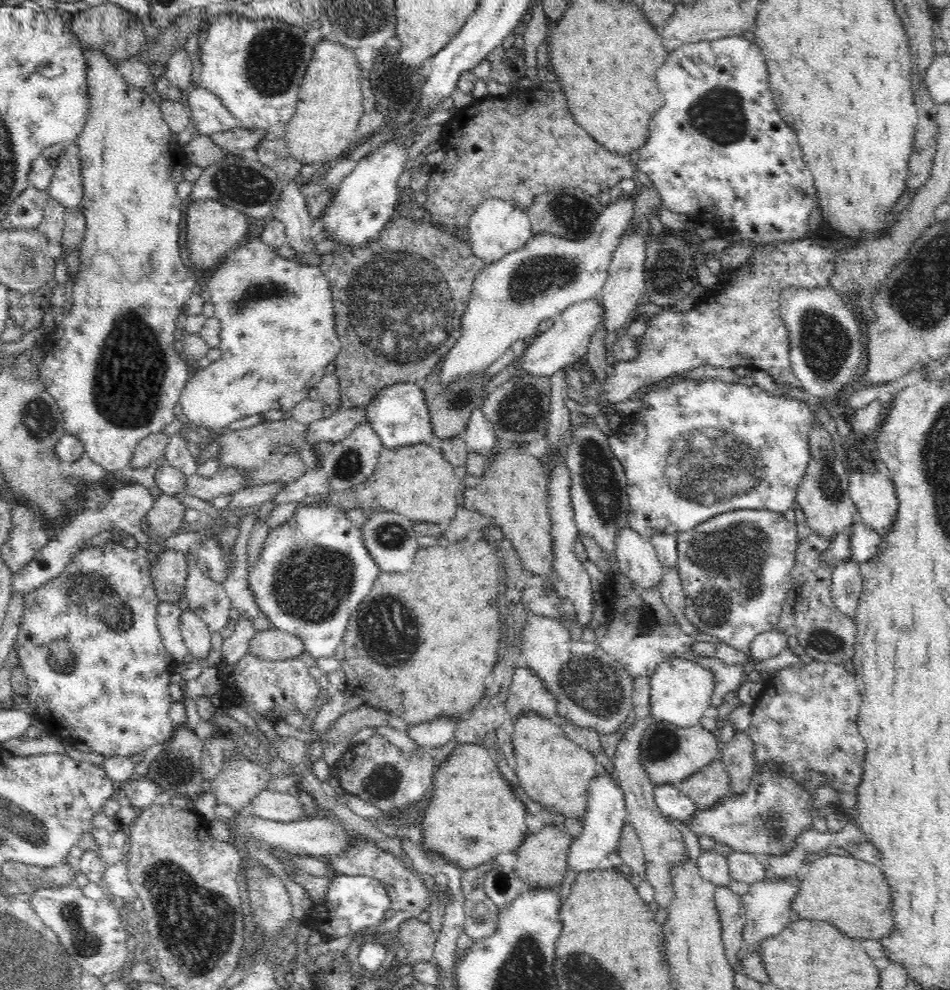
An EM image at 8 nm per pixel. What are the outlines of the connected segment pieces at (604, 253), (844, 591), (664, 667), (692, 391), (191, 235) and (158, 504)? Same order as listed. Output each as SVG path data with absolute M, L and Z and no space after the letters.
M633 194L608 203L598 214L590 233L584 239L576 241L550 233L540 233L528 240L520 250L510 252L500 260L480 268L472 284L468 306L460 320L460 338L436 367L440 373L441 384L452 384L452 381L460 377L486 371L490 364L496 362L516 340L530 341L535 337L538 334L539 324L544 320L558 318L561 312L572 304L584 302L596 296L600 297L614 252L620 245L621 237L635 213L635 201L636 196Z
M840 560L831 574L832 597L836 607L846 617L854 619L859 598L863 592L863 579L859 563L855 560Z
M684 659L664 660L650 677L651 719L689 728L699 724L700 719L711 710L710 703L715 689L715 676L711 670Z
M684 376L662 383L660 386L642 391L637 395L641 400L647 402L648 409L640 410L631 415L622 415L620 427L613 431L608 437L609 445L616 458L622 463L627 478L627 495L629 496L629 526L632 527L640 536L650 540L656 534L677 535L696 528L705 520L710 520L713 516L724 514L724 512L736 510L762 510L784 513L790 508L797 506L795 500L798 486L804 478L808 468L810 447L808 447L808 432L814 424L815 416L812 407L806 402L796 398L787 399L784 396L773 395L758 386L743 386L739 383L726 383L715 378L702 378L702 380L688 380Z
M194 200L187 208L186 243L192 266L195 268L198 266L206 269L221 264L225 255L236 246L240 246L249 235L251 226L248 216L217 200Z
M162 493L155 500L154 506L148 510L145 518L151 535L146 535L148 543L142 550L150 562L152 559L157 559L166 549L164 542L184 522L185 510L180 496L166 493Z

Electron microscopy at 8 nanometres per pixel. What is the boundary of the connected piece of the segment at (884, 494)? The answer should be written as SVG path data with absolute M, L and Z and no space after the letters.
M859 469L849 475L848 488L857 508L857 519L881 537L888 534L898 512L894 483L877 469L871 472Z

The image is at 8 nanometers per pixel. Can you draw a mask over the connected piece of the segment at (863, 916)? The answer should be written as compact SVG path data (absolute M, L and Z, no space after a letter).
M829 854L819 857L818 860L809 864L805 876L801 878L799 891L793 898L791 910L794 918L808 920L824 920L834 924L836 928L840 928L840 932L844 932L850 938L880 938L880 936L888 936L895 927L893 921L893 912L891 909L891 894L886 878L882 874L881 866L876 867L868 862L853 858L853 856L840 856Z

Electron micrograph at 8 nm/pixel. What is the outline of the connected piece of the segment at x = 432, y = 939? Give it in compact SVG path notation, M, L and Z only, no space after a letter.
M408 919L400 924L396 935L400 946L391 967L398 968L404 964L431 962L435 952L437 936L432 931L430 923L419 919Z

